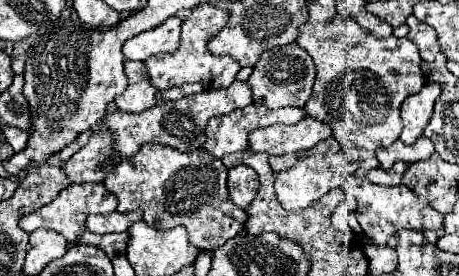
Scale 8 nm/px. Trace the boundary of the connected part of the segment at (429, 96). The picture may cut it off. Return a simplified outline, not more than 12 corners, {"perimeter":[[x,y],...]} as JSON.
{"perimeter":[[424,85],[400,109],[400,141],[414,145],[432,117],[438,85]]}

